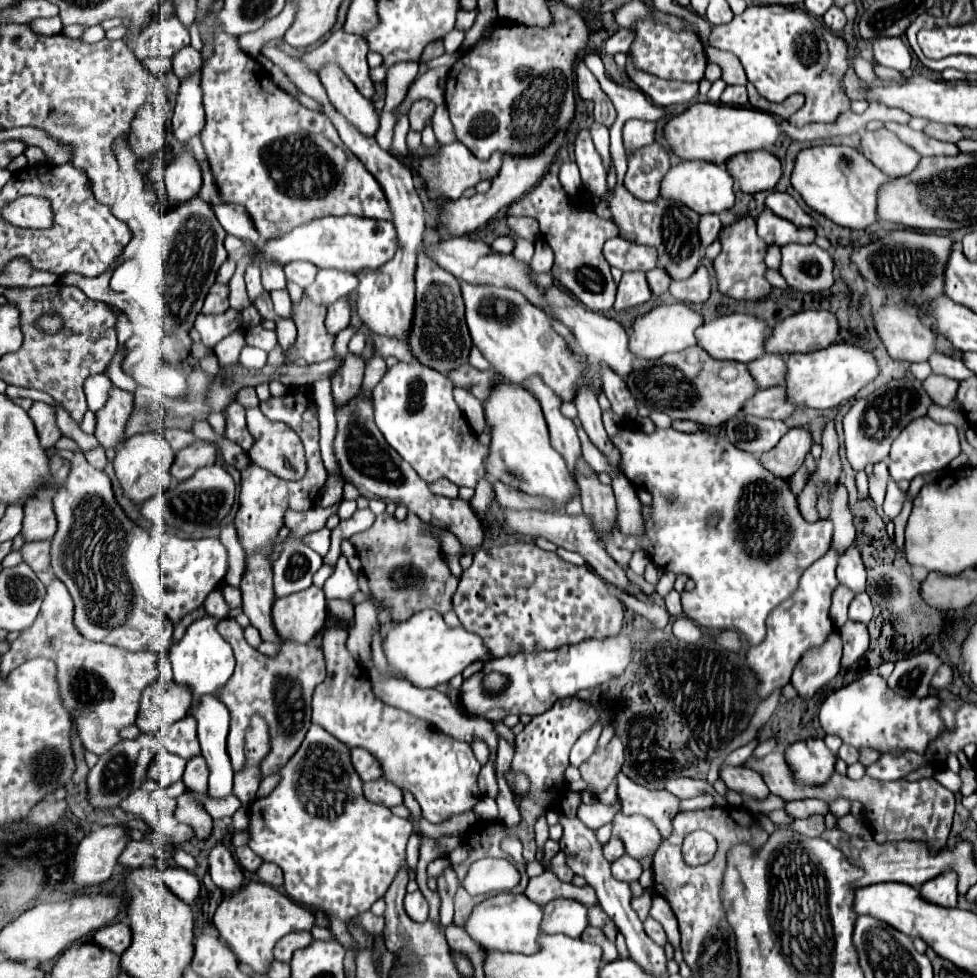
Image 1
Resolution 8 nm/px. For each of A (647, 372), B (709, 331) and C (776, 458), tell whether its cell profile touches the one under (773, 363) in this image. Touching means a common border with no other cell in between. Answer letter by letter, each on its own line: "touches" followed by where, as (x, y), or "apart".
A: touches (753, 376)
B: touches (757, 358)
C: apart

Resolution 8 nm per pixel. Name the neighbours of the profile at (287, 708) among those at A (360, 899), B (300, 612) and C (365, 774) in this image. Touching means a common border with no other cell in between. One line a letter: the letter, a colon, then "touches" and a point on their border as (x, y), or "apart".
A: touches (297, 749)
B: touches (300, 642)
C: apart

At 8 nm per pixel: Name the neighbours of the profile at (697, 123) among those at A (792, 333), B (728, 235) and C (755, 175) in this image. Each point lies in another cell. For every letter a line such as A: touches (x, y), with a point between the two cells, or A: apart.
A: apart
B: apart
C: touches (745, 152)

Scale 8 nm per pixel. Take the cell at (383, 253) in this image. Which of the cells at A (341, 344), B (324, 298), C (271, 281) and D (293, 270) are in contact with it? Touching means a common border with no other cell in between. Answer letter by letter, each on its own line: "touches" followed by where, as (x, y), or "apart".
A: apart
B: touches (338, 269)
C: touches (274, 263)
D: touches (302, 260)

